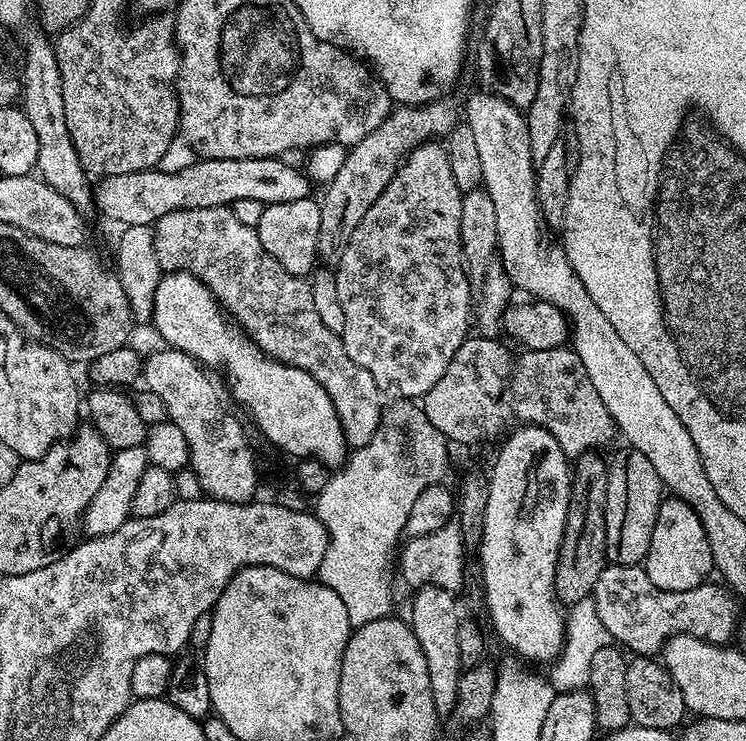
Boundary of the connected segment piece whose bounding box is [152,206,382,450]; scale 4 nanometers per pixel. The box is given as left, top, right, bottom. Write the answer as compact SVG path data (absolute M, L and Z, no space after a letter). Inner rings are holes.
M228 206L179 208L155 221L152 228L152 245L160 267L165 273L188 272L194 278L198 278L212 291L213 298L235 321L240 331L249 340L253 340L264 355L278 361L279 364L289 364L291 368L310 374L310 378L314 378L314 382L318 382L318 386L322 386L322 390L330 394L330 402L334 402L334 410L340 419L349 449L357 449L370 442L382 423L382 413L380 414L382 385L376 381L374 374L362 370L362 366L358 366L347 356L343 339L323 324L314 306L311 283L303 276L295 276L282 270L282 266L278 266L278 262L274 262L274 258L266 254L255 228L238 222L238 218Z

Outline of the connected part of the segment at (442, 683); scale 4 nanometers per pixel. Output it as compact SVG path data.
M425 586L415 589L416 597L412 600L412 632L426 654L426 670L430 670L430 686L434 694L437 713L451 713L456 706L459 680L462 673L458 642L459 626L462 614L456 609L457 597L445 588Z

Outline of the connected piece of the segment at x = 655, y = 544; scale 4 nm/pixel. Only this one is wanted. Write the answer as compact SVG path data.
M675 498L665 499L661 504L658 510L658 522L654 522L654 534L650 538L650 550L644 555L642 567L648 580L654 582L654 586L658 586L662 590L674 590L675 592L690 590L697 588L699 584L705 583L709 579L708 571L711 573L714 565L708 539L704 534L704 527L700 519L688 504Z

